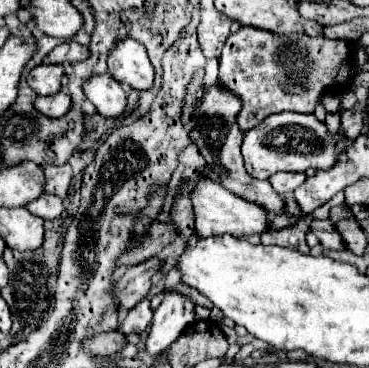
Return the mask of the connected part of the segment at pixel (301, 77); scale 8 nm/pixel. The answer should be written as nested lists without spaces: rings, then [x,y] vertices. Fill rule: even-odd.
[[[242,26],[238,32],[230,34],[222,56],[220,56],[220,84],[226,90],[232,90],[236,96],[242,98],[242,112],[238,114],[238,126],[242,130],[250,130],[256,124],[260,124],[266,116],[274,114],[274,112],[284,112],[284,110],[292,110],[292,112],[314,112],[314,106],[318,102],[318,98],[328,92],[328,90],[336,90],[336,76],[342,64],[350,62],[352,56],[352,48],[348,46],[346,40],[334,40],[334,38],[326,38],[326,36],[298,36],[294,38],[294,34],[272,34],[260,28],[252,28],[252,26]],[[282,84],[304,84],[306,92],[298,94],[298,96],[290,96],[284,94],[280,90]]]

